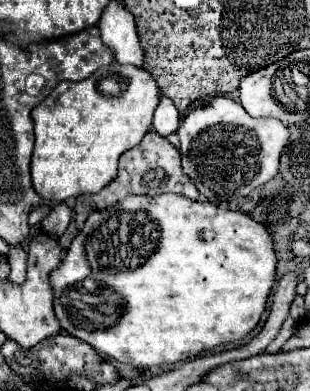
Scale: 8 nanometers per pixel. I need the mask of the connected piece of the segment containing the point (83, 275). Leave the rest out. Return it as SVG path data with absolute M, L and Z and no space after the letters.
M130 195L128 199L118 201L114 207L94 211L84 229L76 235L72 241L66 259L60 263L60 267L50 275L52 289L54 289L54 311L60 317L60 325L64 331L70 335L86 341L92 345L100 355L112 357L122 363L130 363L134 367L154 367L154 365L166 365L166 363L176 363L176 361L188 361L192 357L198 357L204 351L212 351L214 347L228 345L232 341L238 341L246 337L258 323L260 317L266 309L268 295L272 291L272 285L276 281L276 253L274 253L274 239L268 233L268 229L254 221L250 215L242 211L230 211L230 209L220 209L212 203L200 203L192 201L184 195Z

